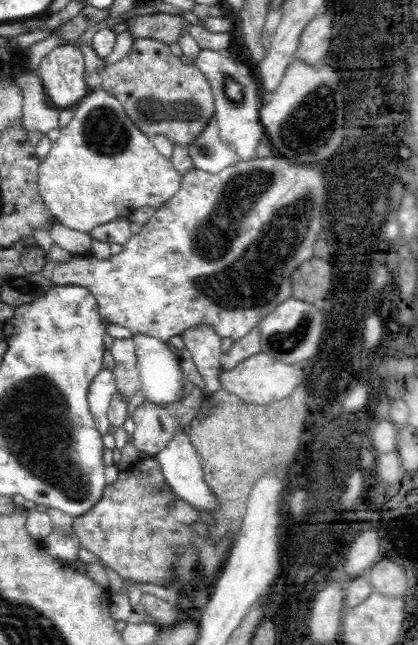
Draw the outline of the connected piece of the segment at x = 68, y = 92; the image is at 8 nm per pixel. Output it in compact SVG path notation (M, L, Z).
M64 42L60 46L53 48L42 58L38 73L42 81L43 91L48 94L48 98L59 106L60 109L68 108L80 102L81 98L91 90L84 78L85 60L81 47L73 42Z

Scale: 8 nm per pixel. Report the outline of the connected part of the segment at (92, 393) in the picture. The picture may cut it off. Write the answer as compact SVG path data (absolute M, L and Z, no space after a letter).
M102 368L92 380L87 396L91 416L98 433L102 436L108 434L108 427L111 425L108 421L107 411L112 394L116 392L117 385L115 384L113 372Z

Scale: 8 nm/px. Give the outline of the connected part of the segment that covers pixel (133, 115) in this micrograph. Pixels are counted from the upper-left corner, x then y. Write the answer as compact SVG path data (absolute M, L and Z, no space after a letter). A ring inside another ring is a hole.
M156 39L134 40L130 52L118 62L106 66L99 76L102 78L102 88L121 102L136 128L139 128L150 140L154 140L156 134L163 134L175 145L190 145L203 132L204 126L211 121L212 114L215 114L212 89L199 66L183 64L180 57L172 54L167 43Z

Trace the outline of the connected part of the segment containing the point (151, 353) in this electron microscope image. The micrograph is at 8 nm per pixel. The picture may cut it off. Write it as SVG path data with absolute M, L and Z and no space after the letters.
M146 334L134 336L133 342L136 348L137 368L140 374L141 391L145 400L149 400L158 406L166 406L166 404L174 404L180 402L183 398L185 384L184 377L180 368L180 357L176 356L166 343L161 342Z

